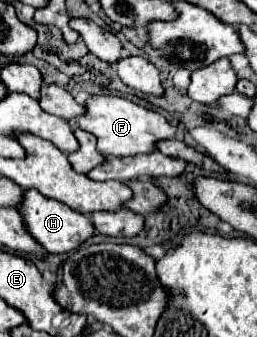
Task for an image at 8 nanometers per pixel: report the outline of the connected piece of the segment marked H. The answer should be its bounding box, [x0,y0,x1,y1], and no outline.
[17,189,95,253]

